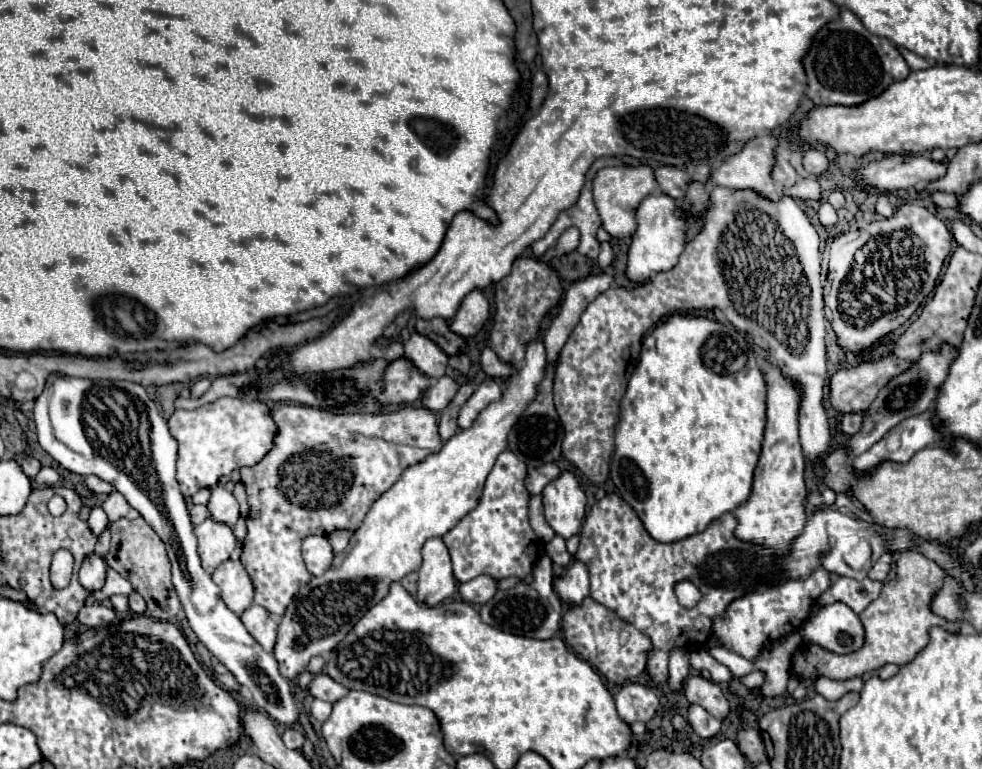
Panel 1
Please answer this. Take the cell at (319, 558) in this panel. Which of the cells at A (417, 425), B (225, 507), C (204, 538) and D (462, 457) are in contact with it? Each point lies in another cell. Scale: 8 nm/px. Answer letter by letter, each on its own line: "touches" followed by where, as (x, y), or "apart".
A: touches (301, 551)
B: apart
C: apart
D: touches (327, 568)

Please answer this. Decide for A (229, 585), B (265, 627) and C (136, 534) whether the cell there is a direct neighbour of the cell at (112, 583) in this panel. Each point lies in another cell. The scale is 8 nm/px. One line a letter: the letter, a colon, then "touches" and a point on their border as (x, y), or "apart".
A: apart
B: apart
C: touches (122, 576)

